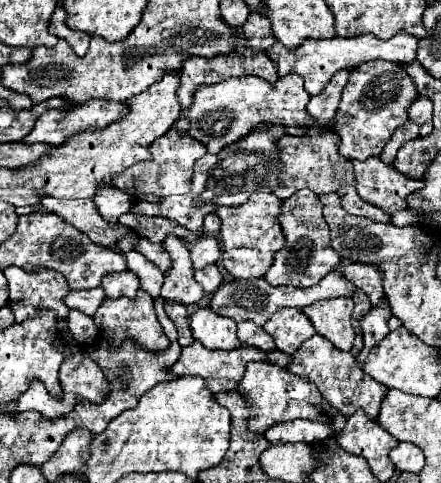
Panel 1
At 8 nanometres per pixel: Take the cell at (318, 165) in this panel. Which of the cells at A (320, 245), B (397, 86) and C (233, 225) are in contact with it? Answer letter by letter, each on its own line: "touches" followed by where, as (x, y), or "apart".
A: touches (300, 189)
B: touches (338, 145)
C: touches (276, 196)

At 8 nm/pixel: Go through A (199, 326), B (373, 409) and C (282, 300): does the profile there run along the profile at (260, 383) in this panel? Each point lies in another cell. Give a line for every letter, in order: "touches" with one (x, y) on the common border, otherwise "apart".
A: apart
B: touches (318, 390)
C: apart

